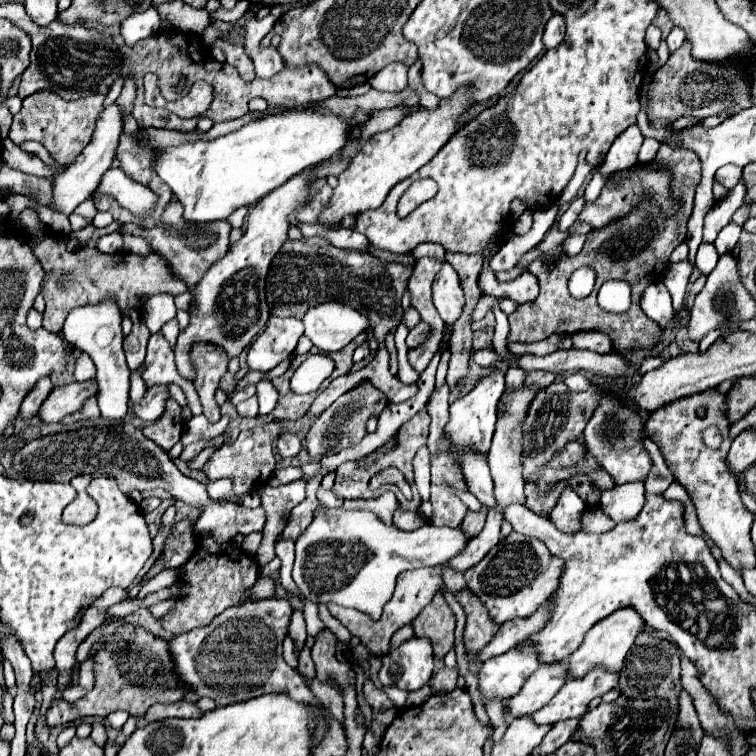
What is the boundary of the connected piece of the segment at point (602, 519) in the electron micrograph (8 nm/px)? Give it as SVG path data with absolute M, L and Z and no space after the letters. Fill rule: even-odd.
M592 506L586 508L586 512L582 514L582 530L584 532L608 532L614 528L614 520L608 518L600 506Z

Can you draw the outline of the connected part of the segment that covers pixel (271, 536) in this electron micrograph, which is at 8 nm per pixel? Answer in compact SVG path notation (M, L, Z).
M310 462L310 464L302 464L300 466L302 470L302 478L294 480L294 482L288 482L280 488L270 488L270 486L264 486L258 494L262 498L262 508L266 512L266 526L264 526L264 540L262 540L262 546L258 548L256 552L256 560L258 564L266 564L270 562L276 554L274 554L274 542L276 542L276 536L284 530L286 522L284 522L284 516L296 506L300 504L304 498L306 498L306 484L310 478L314 478L320 470L322 470L322 464L320 462Z

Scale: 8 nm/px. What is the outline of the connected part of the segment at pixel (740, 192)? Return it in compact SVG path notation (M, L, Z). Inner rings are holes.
M740 178L740 182L728 192L726 198L718 200L710 212L706 214L706 220L704 220L704 242L714 242L718 232L732 220L732 214L746 204L746 184L744 180Z

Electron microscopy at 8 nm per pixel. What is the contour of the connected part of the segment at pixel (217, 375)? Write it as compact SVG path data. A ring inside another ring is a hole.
M196 344L190 348L190 360L196 370L194 386L204 406L204 414L210 422L218 422L220 410L214 400L214 392L218 388L220 378L228 372L228 356L218 348L218 344Z

